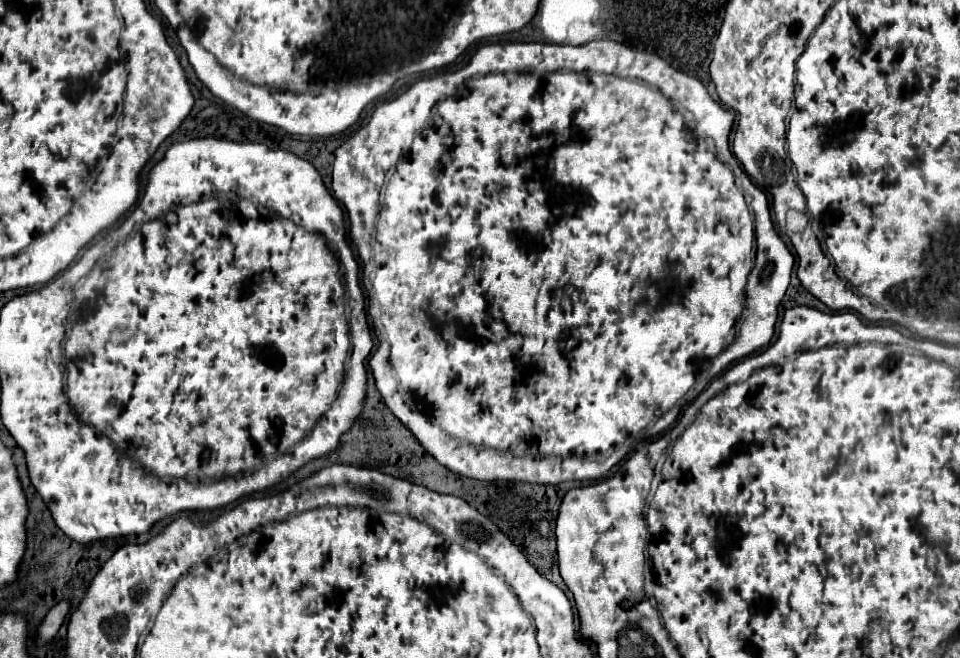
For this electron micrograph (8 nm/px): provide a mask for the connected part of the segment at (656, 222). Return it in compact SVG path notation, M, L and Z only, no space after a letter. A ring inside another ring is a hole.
M595 40L595 42L587 42L587 44L583 44L583 46L559 46L559 44L543 44L543 42L527 42L527 44L523 44L523 42L507 42L507 44L489 44L489 46L483 46L483 48L479 48L479 50L477 50L477 54L475 54L475 56L473 56L473 58L471 58L471 62L469 62L469 64L467 64L467 66L463 66L463 68L461 68L461 70L457 70L457 72L445 72L445 73L444 73L444 72L443 72L443 73L440 73L440 74L438 74L438 75L436 75L436 76L433 76L433 78L425 78L425 80L419 80L419 82L415 82L415 84L413 84L413 86L411 86L411 88L407 88L407 90L405 90L405 92L403 92L403 94L401 94L401 96L397 96L397 98L395 98L395 100L387 100L387 102L383 102L383 104L379 104L379 106L377 106L377 108L375 108L375 112L373 112L373 116L371 116L371 120L369 120L369 122L367 122L367 124L365 124L365 126L363 126L363 128L361 128L361 130L357 130L357 132L355 132L355 134L353 134L353 136L351 136L351 138L347 138L347 140L345 140L345 142L343 142L343 144L341 144L341 146L339 146L339 148L337 148L337 150L335 150L335 164L333 164L333 196L335 196L335 200L337 200L337 202L341 202L341 204L343 204L343 206L345 206L345 210L347 210L347 214L349 214L349 238L351 238L351 242L352 242L352 244L353 244L353 245L354 245L354 246L355 246L355 247L356 247L356 248L357 248L357 252L359 252L359 259L360 259L360 260L361 260L361 261L362 261L362 262L363 262L363 263L365 263L365 264L363 264L363 267L362 267L362 268L363 268L363 271L364 271L364 272L362 272L362 276L363 276L363 279L365 279L365 280L362 280L362 283L363 283L363 285L364 285L364 287L366 287L366 288L364 288L364 289L365 289L365 290L366 290L366 293L367 293L367 294L368 294L368 295L371 295L371 296L367 296L367 300L368 300L368 302L369 302L369 303L372 303L372 304L368 304L368 307L367 307L367 311L368 311L368 312L367 312L367 313L368 313L368 316L369 316L369 318L371 318L371 321L372 321L372 325L373 325L373 327L376 327L376 328L373 328L373 331L374 331L374 334L375 334L375 335L376 335L376 338L377 338L377 339L378 339L378 341L379 341L379 346L377 346L377 350L375 350L375 352L373 352L373 354L371 354L371 358L369 358L369 368L371 368L371 372L373 372L373 378L375 378L375 386L377 386L377 390L379 390L379 394L381 394L381 398L383 398L383 402L385 402L385 404L387 404L387 406L389 406L389 410L391 410L391 412L393 412L393 414L395 414L395 416L397 416L397 418L399 418L399 422L401 422L401 424L403 424L403 426L405 426L405 428L407 428L407 430L409 430L409 432L413 432L413 436L415 436L415 438L417 438L417 440L419 440L419 444L421 444L421 446L423 446L423 448L425 448L425 450L427 450L427 452L429 452L429 454L431 454L431 456L435 456L435 460L437 460L437 462L439 462L439 464L443 464L443 466L445 466L445 468L449 468L449 470L451 470L451 472L457 472L457 474L461 474L461 476L467 476L467 478L475 478L475 480L483 480L483 482L491 482L491 480L515 480L515 482L529 482L529 484L561 484L561 482L567 482L567 480L597 480L597 478L601 478L601 476L605 476L605 474L607 474L607 472L609 472L609 470L611 470L611 468L613 468L613 466L615 466L615 464L617 464L617 462L619 462L619 460L621 460L621 458L623 458L623 456L625 456L625 454L627 454L627 452L631 452L631 450L633 450L633 448L635 448L635 446L639 446L639 444L641 444L641 442L645 442L645 440L649 440L649 438L653 438L653 436L657 436L657 434L661 434L661 432L663 432L663 430L667 430L667 428L669 428L669 426L671 426L671 424L673 424L673 422L675 422L675 418L677 418L677 416L679 416L679 412L681 412L681 408L683 408L683 406L687 406L687 404L689 404L689 402L687 402L687 398L689 398L689 396L687 396L687 394L689 394L689 392L691 392L691 388L693 388L693 386L695 386L695 382L697 382L697 380L699 380L699 378L701 378L701 376L709 376L709 378L711 378L711 380L713 380L713 378L715 378L715 376L719 376L719 374L721 374L721 372L725 372L725 370L727 370L727 368L729 368L729 366L731 366L731 364L733 364L733 362L737 362L737 360L739 360L739 358L745 358L745 356L749 356L749 354L753 354L753 352L755 352L755 350L759 350L759 348L763 348L763 346L767 346L767 344L769 344L769 342L771 342L771 338L773 338L773 334L775 334L775 324L777 324L777 318L779 318L779 304L781 304L781 300L783 300L783 296L785 296L785 292L787 292L787 286L789 286L789 276L791 276L791 270L793 270L793 262L795 262L795 258L793 258L793 254L791 254L791 252L789 252L789 248L787 248L787 246L785 246L785 242L783 242L783 240L781 240L781 238L779 238L779 234L777 234L777 232L775 232L775 228L773 228L773 222L771 222L771 212L769 212L769 202L767 202L767 196L765 196L765 194L763 194L763 192L761 192L761 190L759 190L759 188L757 188L757 186L753 186L753 184L751 184L751 182L749 182L749 176L747 176L747 174L745 174L745 170L743 170L743 168L741 168L741 166L739 166L739 162L737 162L737 158L735 158L735 156L733 156L733 152L732 152L732 151L731 151L731 149L730 149L730 146L729 146L729 134L731 134L731 128L733 128L733 120L735 120L735 116L733 116L733 114L731 114L731 112L729 112L729 110L725 110L725 108L721 108L721 106L719 106L719 104L717 104L717 102L715 102L715 100L713 100L713 98L711 98L711 96L709 96L709 94L707 94L707 88L705 88L705 86L703 86L703 84L701 84L701 82L699 82L699 80L697 80L697 78L693 78L693 76L689 76L689 74L685 74L685 72L681 72L681 70L675 70L675 68L673 68L673 66L669 66L669 64L667 64L667 62L665 62L665 60L663 60L663 58L659 58L659 56L657 56L657 54L649 54L649 52L639 52L639 50L633 50L633 48L629 48L629 46L623 46L623 44L619 44L619 42L611 42L611 40ZM445 122L447 122L447 128L449 128L449 132L441 132L441 124L445 124ZM743 306L747 306L747 312L749 312L749 316L747 316L747 318L745 318L745 320L743 320L743 324L741 324L741 330L739 330L739 336L737 336L737 338L735 338L735 333L736 333L736 332L737 332L737 324L738 324L738 322L739 322L739 320L740 320L740 317L741 317L741 310L743 310ZM405 402L425 402L425 414L417 414L417 410L409 410L409 406L405 406Z

